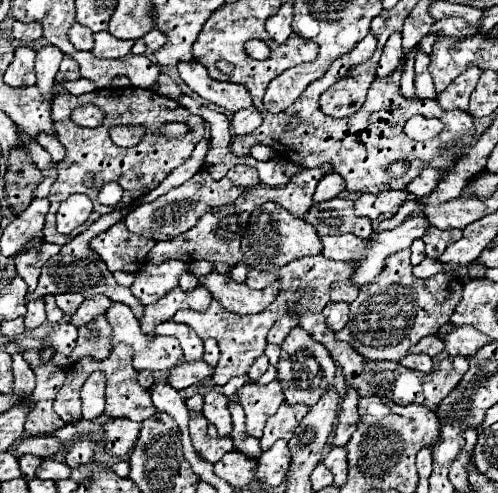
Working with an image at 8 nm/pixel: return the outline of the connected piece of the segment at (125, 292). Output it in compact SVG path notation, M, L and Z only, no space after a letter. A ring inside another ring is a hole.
M123 208L123 210L119 210L119 212L111 212L111 214L101 216L101 218L95 220L83 234L75 236L69 244L65 244L59 254L55 254L51 260L47 260L47 264L43 266L43 272L41 272L41 276L39 276L39 284L37 284L37 288L41 290L41 294L39 294L39 292L33 292L33 294L29 292L29 294L27 294L27 300L35 300L37 296L43 298L43 296L47 296L47 294L63 294L63 292L79 292L79 294L83 294L85 298L91 298L91 296L95 296L95 294L103 294L103 296L111 298L113 302L123 302L123 304L131 306L133 312L135 312L135 316L141 320L145 306L133 296L133 292L131 292L129 288L123 288L123 286L119 286L119 284L115 282L115 278L111 276L111 272L109 272L107 266L103 264L103 260L101 260L95 252L91 252L91 248L89 248L89 240L91 240L93 236L97 236L99 232L111 228L115 222L119 222L119 218L121 218L125 212L127 212L127 208Z

